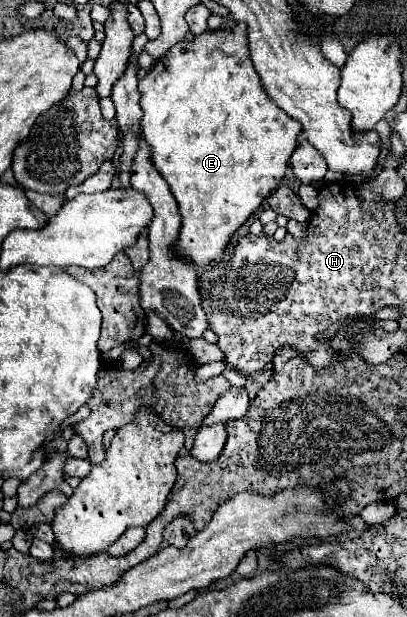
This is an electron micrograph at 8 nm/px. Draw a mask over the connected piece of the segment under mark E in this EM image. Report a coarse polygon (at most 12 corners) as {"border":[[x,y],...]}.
{"border":[[241,22],[139,80],[197,266],[279,186],[301,124]]}

